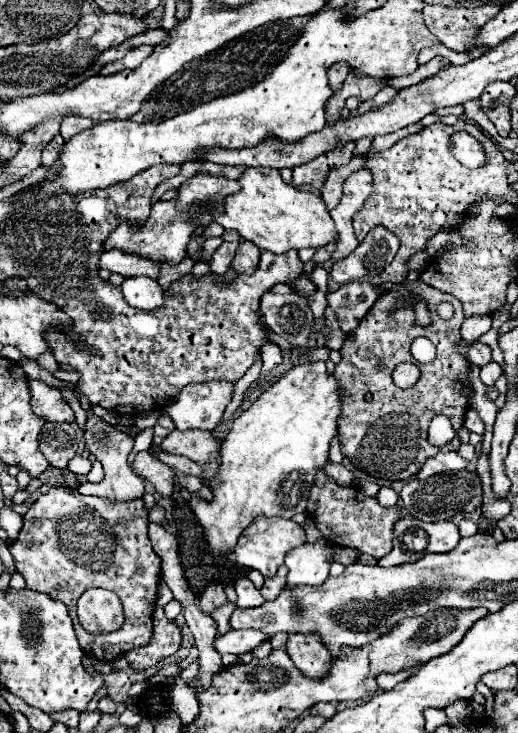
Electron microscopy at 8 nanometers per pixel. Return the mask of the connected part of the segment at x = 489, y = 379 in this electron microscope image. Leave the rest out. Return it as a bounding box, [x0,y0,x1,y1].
[480,362,502,388]

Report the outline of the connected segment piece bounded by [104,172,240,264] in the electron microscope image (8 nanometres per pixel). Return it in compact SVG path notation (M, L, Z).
M198 172L190 180L186 180L178 188L178 196L168 202L156 202L152 206L150 218L144 222L142 230L132 230L130 226L118 226L106 240L104 248L120 248L130 254L140 254L144 258L152 258L156 262L170 262L178 264L182 262L188 252L190 236L196 232L196 228L208 228L218 214L224 212L224 198L236 194L240 190L240 184L236 180L228 180L224 176L212 176L208 172Z

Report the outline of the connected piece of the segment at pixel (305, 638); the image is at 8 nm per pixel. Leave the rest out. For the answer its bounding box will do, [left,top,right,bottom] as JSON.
[286,634,332,678]

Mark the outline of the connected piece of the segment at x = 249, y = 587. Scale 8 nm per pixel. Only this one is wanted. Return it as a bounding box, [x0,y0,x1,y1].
[234,576,266,608]

